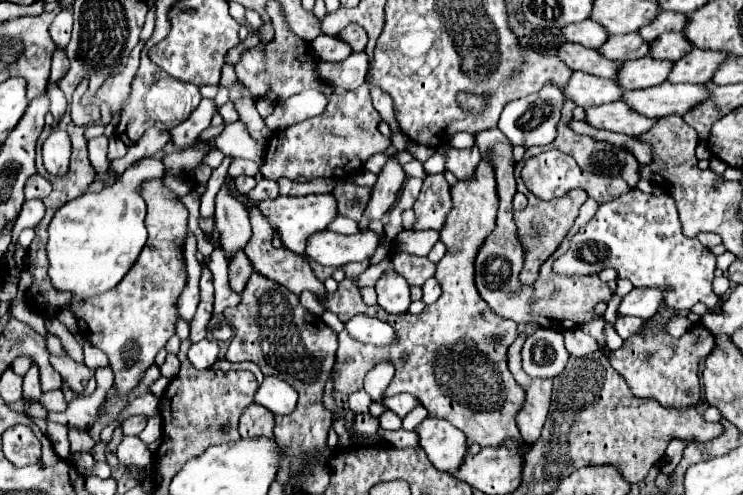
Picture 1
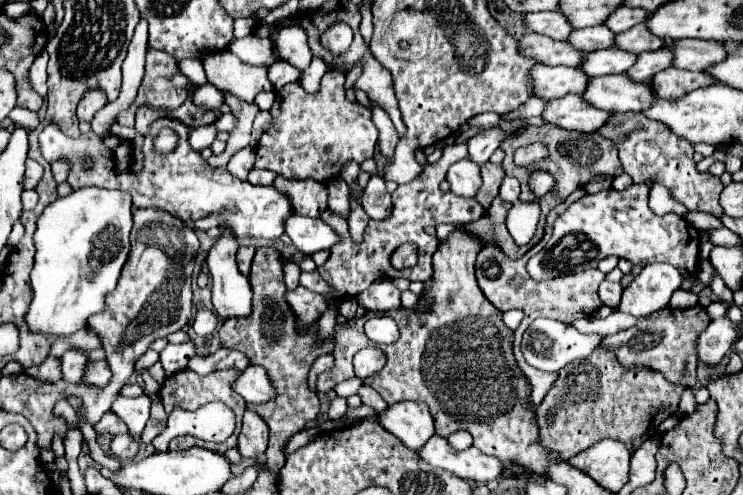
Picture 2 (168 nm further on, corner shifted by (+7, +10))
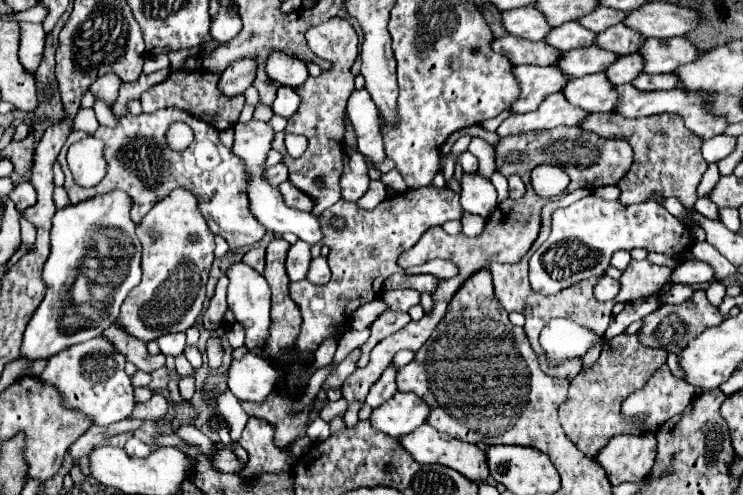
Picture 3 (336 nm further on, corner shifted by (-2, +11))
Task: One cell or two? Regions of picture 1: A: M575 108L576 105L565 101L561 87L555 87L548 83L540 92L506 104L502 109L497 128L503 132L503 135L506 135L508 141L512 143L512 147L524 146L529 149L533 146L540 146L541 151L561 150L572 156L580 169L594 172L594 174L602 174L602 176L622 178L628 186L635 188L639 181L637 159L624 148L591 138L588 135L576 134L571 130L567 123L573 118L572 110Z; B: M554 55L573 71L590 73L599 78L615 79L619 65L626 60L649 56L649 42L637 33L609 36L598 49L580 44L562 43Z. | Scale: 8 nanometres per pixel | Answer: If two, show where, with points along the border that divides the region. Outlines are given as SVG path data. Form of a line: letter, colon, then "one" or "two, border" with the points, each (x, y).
A: two, border (565, 101), (561, 105), (560, 119), (555, 127), (553, 139), (541, 147)
B: two, border (597, 49), (601, 55), (619, 64)

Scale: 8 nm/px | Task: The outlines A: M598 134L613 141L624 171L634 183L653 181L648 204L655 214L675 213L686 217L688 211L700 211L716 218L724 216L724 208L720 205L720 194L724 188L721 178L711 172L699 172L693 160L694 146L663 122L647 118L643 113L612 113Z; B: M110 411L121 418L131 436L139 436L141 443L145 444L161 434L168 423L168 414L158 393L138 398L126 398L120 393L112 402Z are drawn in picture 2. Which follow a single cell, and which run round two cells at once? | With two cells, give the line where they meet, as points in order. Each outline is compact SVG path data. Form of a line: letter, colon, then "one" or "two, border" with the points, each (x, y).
A: two, border (653, 183), (657, 182), (663, 185), (671, 196), (688, 210)
B: two, border (150, 396), (149, 416), (139, 434), (140, 436)

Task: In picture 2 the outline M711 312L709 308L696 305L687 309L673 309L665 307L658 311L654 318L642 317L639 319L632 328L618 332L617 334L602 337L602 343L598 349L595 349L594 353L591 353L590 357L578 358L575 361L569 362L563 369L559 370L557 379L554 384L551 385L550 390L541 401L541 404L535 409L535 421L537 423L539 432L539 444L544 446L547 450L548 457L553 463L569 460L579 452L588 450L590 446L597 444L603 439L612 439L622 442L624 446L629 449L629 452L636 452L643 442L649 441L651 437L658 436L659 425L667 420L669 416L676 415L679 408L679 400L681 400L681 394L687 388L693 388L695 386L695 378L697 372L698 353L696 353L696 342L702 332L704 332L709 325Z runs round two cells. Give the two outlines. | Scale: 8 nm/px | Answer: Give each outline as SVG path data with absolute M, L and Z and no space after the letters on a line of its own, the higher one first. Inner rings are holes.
M700 305L687 309L665 307L654 318L642 317L632 328L602 337L600 347L612 352L623 368L647 368L661 373L672 384L693 388L698 365L696 342L709 325L710 315L709 308Z
M598 347L590 357L578 358L559 370L557 379L535 409L535 421L539 432L539 444L547 450L553 463L569 460L579 452L603 439L622 442L629 452L636 452L643 442L658 436L659 425L669 416L676 415L681 394L686 389L672 384L661 373L647 368L626 369L619 365L615 355L606 348Z

